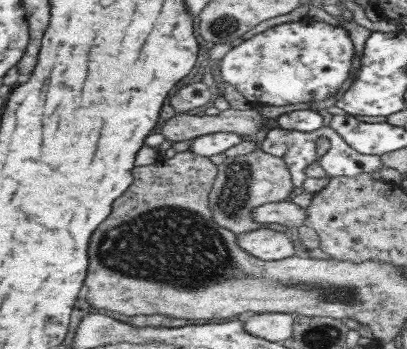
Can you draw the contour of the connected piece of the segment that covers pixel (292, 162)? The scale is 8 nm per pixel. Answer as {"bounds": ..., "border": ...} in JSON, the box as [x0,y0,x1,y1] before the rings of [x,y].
{"bounds":[259,123,384,188],"border":[[[326,123],[312,131],[287,130],[279,127],[269,129],[259,148],[267,154],[280,158],[285,163],[293,188],[301,188],[304,180],[307,178],[304,174],[304,169],[311,162],[318,162],[329,178],[351,178],[363,174],[363,172],[380,171],[384,167],[379,156],[353,150]]]}

